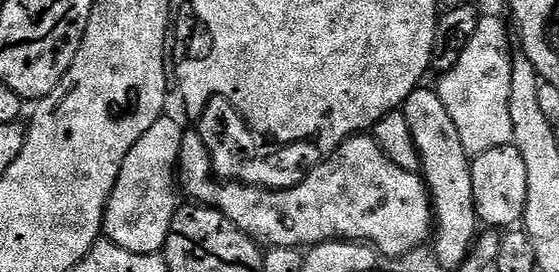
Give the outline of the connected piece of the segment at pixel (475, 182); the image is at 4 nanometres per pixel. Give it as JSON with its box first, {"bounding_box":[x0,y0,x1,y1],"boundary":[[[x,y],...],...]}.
{"bounding_box":[471,144,527,230],"boundary":[[[512,144],[487,150],[471,160],[471,186],[478,221],[489,230],[509,230],[525,219],[527,206],[527,170],[523,158]]]}

